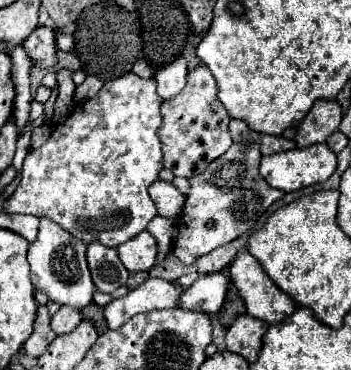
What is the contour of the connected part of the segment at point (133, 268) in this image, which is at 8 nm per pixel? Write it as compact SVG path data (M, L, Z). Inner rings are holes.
M142 231L140 235L128 239L118 247L118 255L130 273L148 271L156 261L156 253L158 253L156 239L148 231Z

